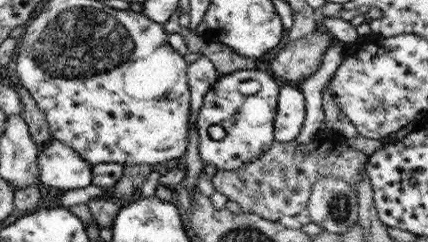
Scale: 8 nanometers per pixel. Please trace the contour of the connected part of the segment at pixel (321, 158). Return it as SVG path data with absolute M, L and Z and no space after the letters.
M323 132L304 144L299 144L297 140L273 141L267 153L244 167L235 170L217 169L212 182L217 192L237 202L243 212L277 221L283 216L295 216L305 210L313 185L321 178L339 178L358 192L358 183L362 181L362 170L367 168L367 161L368 156L349 146L345 137Z

